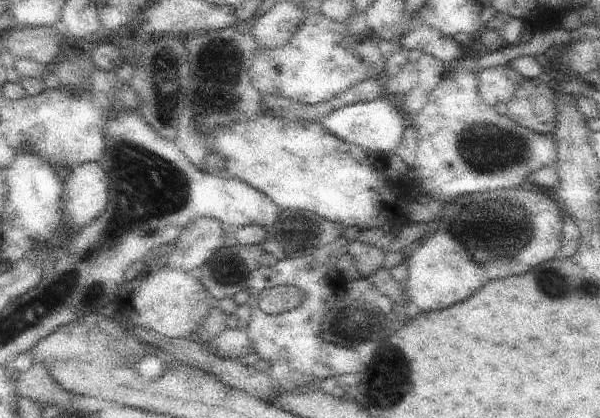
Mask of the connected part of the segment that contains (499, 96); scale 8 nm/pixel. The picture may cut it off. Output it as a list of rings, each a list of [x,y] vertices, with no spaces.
[[[510,64],[484,68],[479,75],[479,92],[482,99],[494,107],[497,103],[508,103],[523,78]]]

